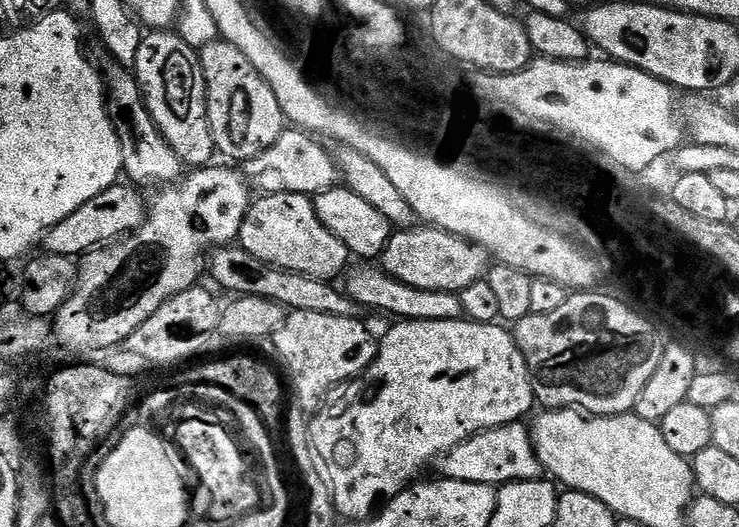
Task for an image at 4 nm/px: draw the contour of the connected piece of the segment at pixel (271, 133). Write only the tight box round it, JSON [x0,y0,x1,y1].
[198,38,286,162]

